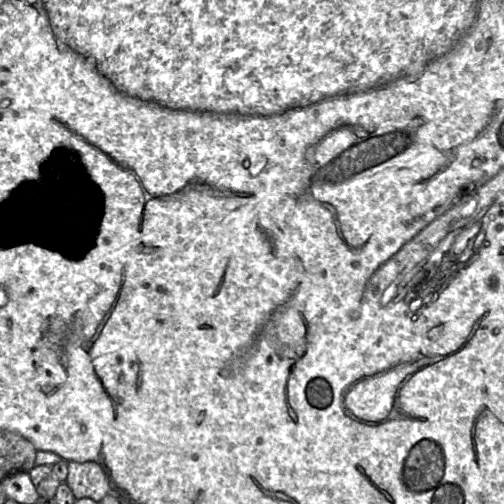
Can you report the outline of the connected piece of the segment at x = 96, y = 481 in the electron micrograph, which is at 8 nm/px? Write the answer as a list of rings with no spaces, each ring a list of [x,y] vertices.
[[[68,461],[65,482],[76,499],[90,498],[99,503],[111,492],[110,480],[105,470],[96,462]]]

